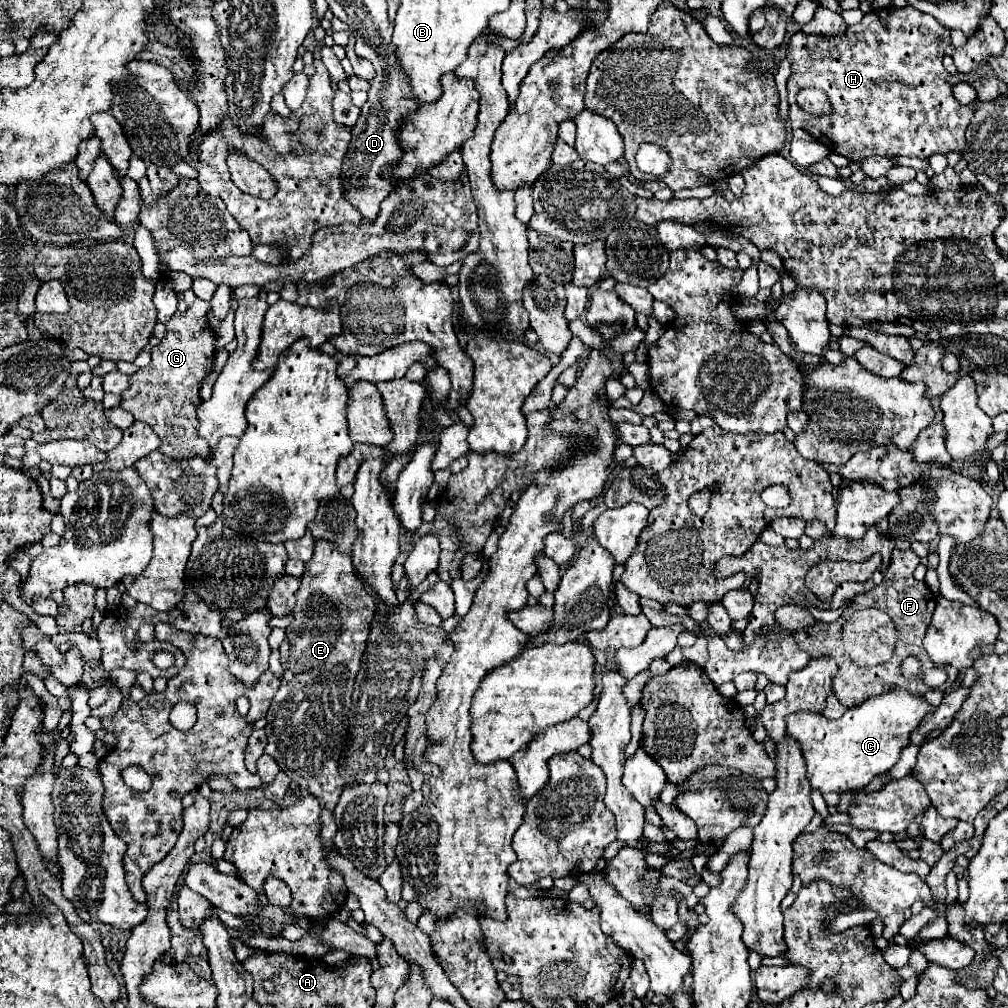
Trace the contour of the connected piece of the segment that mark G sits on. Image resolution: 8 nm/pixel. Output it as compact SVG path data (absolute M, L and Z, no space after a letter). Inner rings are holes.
M195 299L195 303L187 309L187 311L177 311L165 325L165 337L163 341L153 347L151 353L151 363L143 369L139 369L135 375L131 375L129 379L129 389L125 393L121 393L121 407L125 411L129 411L135 419L145 421L159 437L161 437L161 447L159 451L167 457L173 459L189 459L189 457L205 457L207 453L207 445L205 441L199 437L199 421L197 421L197 407L201 403L199 397L199 385L201 381L209 375L211 371L211 361L213 355L217 353L215 349L215 331L207 321L207 311L211 309L209 301L201 301Z

